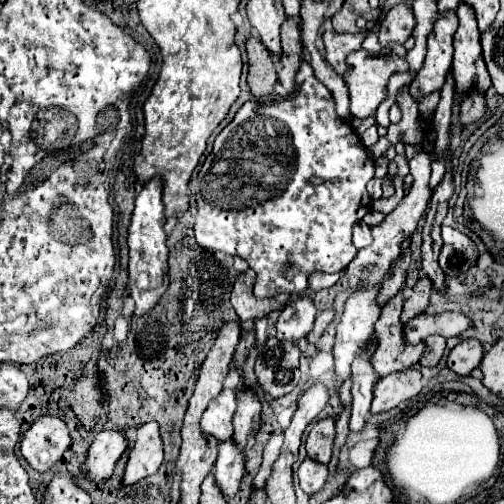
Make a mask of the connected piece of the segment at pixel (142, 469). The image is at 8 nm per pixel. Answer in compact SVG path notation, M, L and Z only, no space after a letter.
M149 421L135 431L135 441L129 449L129 459L121 483L133 485L157 473L161 461L163 461L163 443L159 437L159 425L155 421Z

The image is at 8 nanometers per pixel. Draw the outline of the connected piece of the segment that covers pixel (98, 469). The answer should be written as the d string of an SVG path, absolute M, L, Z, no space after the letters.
M119 429L101 431L95 435L87 459L81 463L81 471L87 473L87 479L95 485L107 481L113 475L113 467L127 449L125 433Z

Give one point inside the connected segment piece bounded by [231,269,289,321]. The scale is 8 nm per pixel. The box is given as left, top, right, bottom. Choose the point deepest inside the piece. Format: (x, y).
(242, 298)

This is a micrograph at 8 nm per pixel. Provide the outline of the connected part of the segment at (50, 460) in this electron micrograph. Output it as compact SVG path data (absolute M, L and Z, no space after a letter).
M39 417L21 439L21 455L39 473L51 471L69 449L71 437L59 417Z

